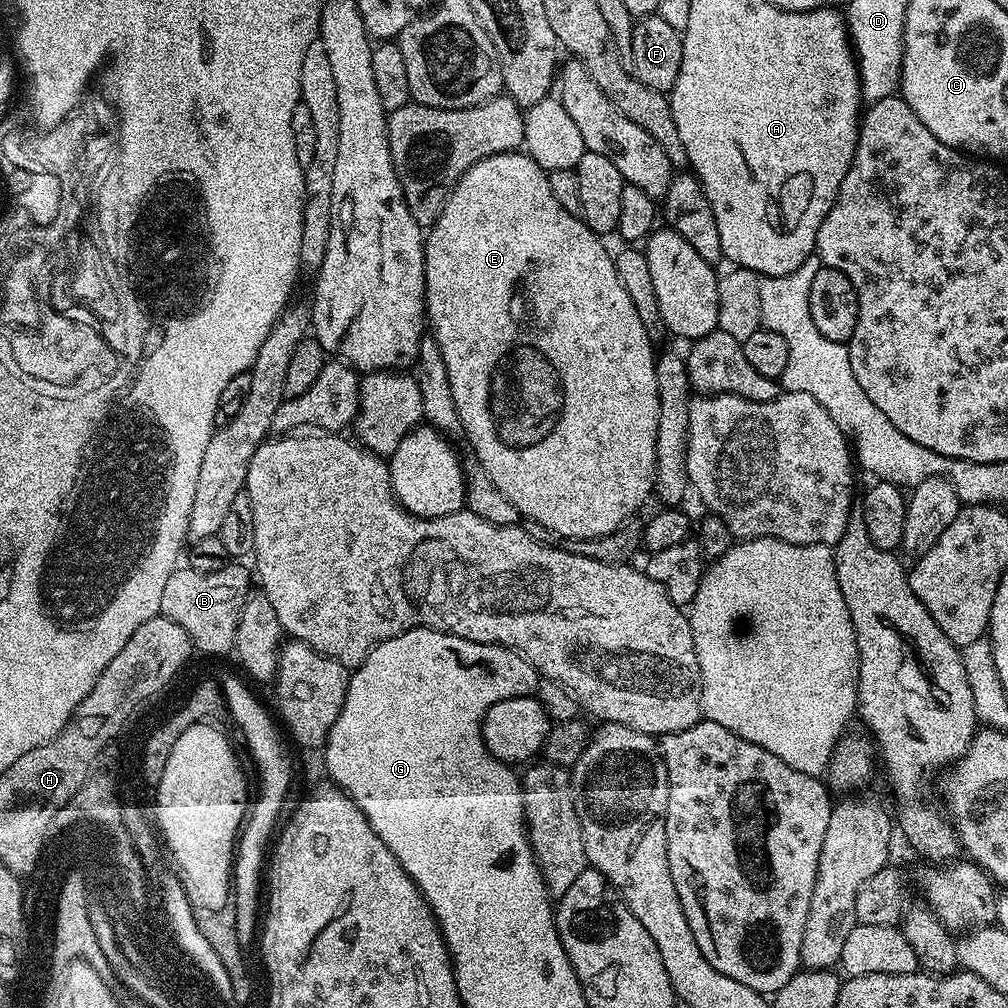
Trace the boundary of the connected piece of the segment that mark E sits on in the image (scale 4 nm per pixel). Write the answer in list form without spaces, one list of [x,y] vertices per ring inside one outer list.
[[[524,150],[499,152],[493,156],[482,158],[477,164],[470,166],[470,170],[466,170],[466,174],[462,174],[462,178],[452,188],[442,214],[432,223],[431,228],[427,229],[424,237],[426,324],[430,329],[430,335],[438,342],[438,346],[442,350],[442,358],[446,361],[446,370],[450,374],[450,391],[454,394],[454,406],[458,410],[458,418],[464,427],[463,439],[468,440],[469,446],[472,447],[469,448],[471,455],[475,456],[476,461],[484,467],[486,474],[490,474],[490,482],[494,482],[494,486],[498,486],[498,490],[502,490],[502,494],[506,494],[506,498],[510,498],[510,502],[514,502],[514,506],[520,511],[521,517],[534,522],[542,522],[542,526],[546,526],[546,530],[553,532],[557,538],[574,538],[575,540],[578,538],[598,538],[602,534],[610,534],[614,530],[618,530],[618,526],[622,526],[622,522],[626,522],[631,516],[635,516],[641,511],[639,508],[647,502],[648,496],[650,500],[656,483],[658,386],[654,383],[654,366],[656,365],[656,356],[654,351],[652,352],[654,341],[646,334],[646,326],[642,326],[642,322],[638,318],[638,310],[634,310],[634,302],[630,302],[630,294],[626,294],[622,282],[618,282],[613,253],[611,251],[608,253],[600,240],[603,239],[597,233],[590,231],[581,217],[570,214],[570,210],[566,210],[559,204],[558,198],[554,198],[554,190],[550,190],[548,172],[544,171],[542,166],[532,160],[532,157]]]

